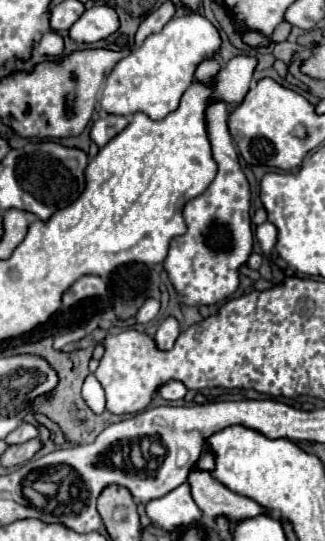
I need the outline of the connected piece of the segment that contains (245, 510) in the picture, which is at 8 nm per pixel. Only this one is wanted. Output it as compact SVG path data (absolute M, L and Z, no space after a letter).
M194 469L188 477L188 483L192 487L192 497L196 505L202 509L204 517L214 519L218 515L226 515L232 521L256 517L258 513L268 513L264 507L260 507L256 501L238 495L224 487L218 479L214 479L206 471Z

